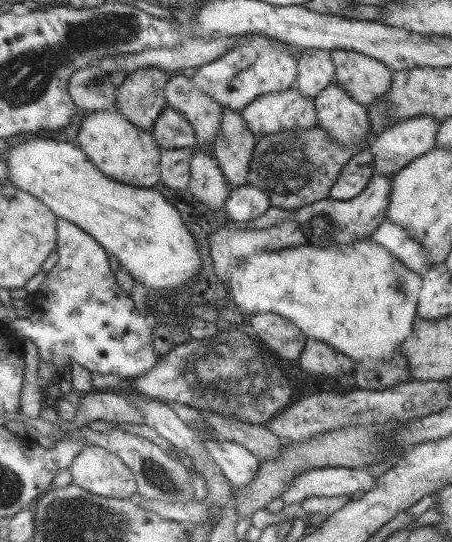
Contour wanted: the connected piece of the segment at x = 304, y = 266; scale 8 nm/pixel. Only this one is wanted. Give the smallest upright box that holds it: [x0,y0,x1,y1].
[225,238,423,368]

